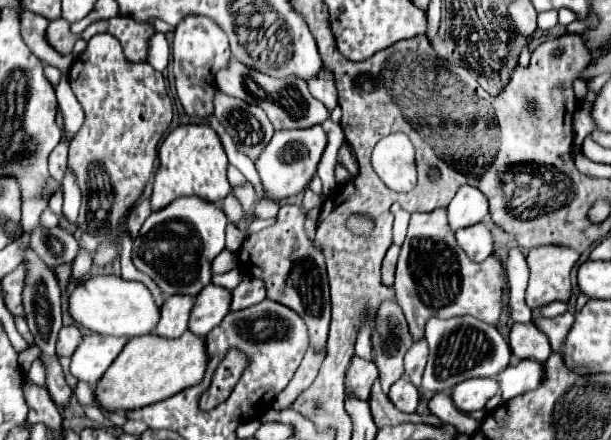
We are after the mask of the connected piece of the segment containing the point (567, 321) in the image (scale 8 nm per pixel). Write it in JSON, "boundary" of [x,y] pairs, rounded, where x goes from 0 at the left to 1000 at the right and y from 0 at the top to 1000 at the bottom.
{"boundary":[[[928,707],[925,716],[905,725],[876,725],[876,739],[892,752],[902,775],[905,798],[918,798],[918,780],[925,780],[925,761],[931,761],[931,743],[938,743],[938,716]]]}

